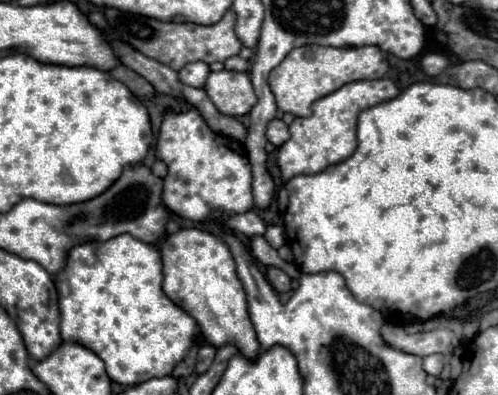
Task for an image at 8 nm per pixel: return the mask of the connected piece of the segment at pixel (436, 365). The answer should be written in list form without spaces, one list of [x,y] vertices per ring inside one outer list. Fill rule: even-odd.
[[[427,355],[427,357],[423,357],[423,369],[429,375],[439,377],[441,371],[443,371],[443,355]]]

